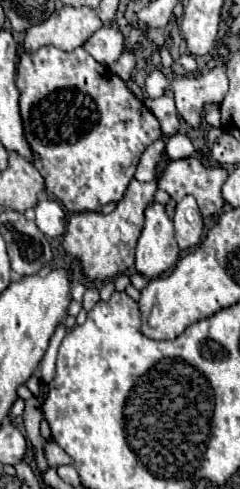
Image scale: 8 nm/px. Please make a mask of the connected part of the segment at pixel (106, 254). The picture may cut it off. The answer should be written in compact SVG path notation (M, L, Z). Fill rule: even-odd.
M134 179L124 199L116 205L112 213L104 215L98 211L86 211L86 213L74 213L70 217L62 245L70 255L82 261L84 273L90 281L112 279L134 267L134 249L136 249L138 235L142 231L144 209L150 203L154 203L154 193L156 193L156 181L140 183Z

